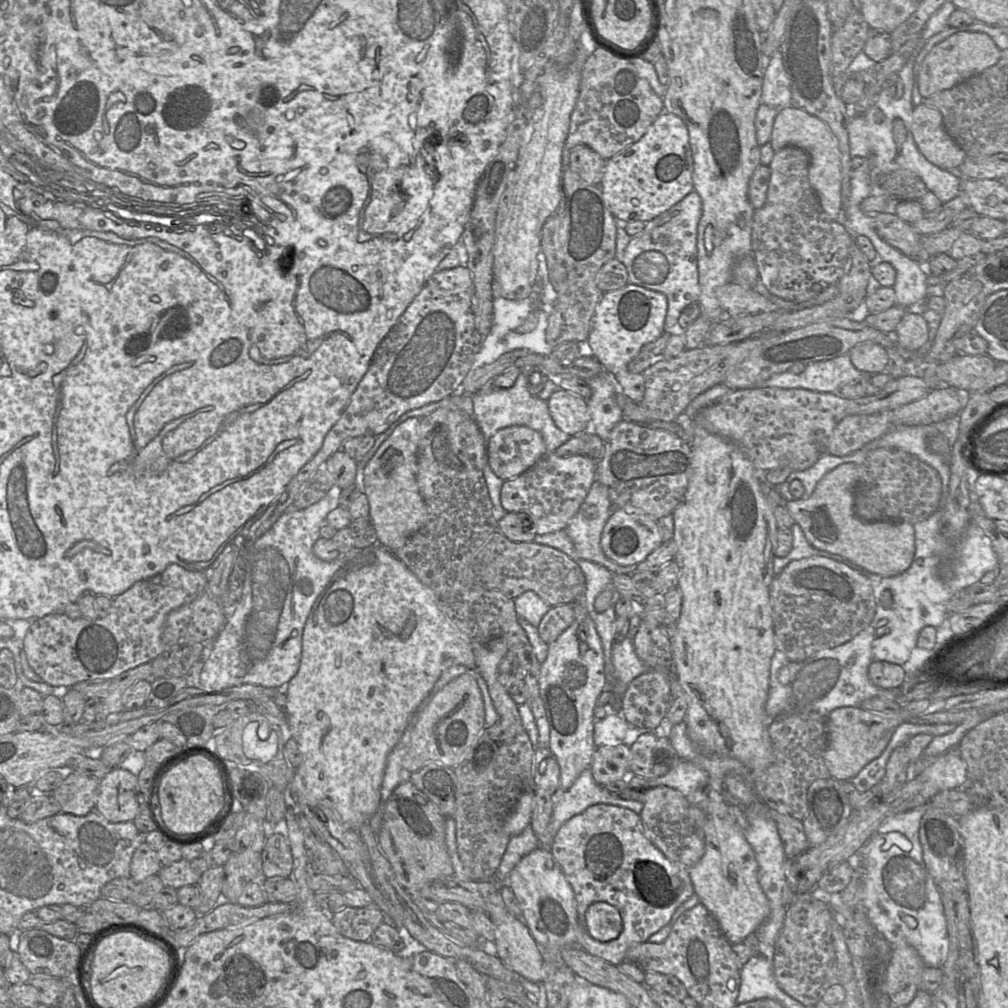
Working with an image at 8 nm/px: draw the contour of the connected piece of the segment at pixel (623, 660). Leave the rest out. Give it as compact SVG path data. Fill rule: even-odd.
M628 636L620 642L614 642L612 646L612 665L613 665L613 673L614 673L614 684L612 687L612 691L614 692L617 700L620 700L620 697L624 694L626 687L638 676L645 673L647 671L646 665L640 660L635 652L633 639Z

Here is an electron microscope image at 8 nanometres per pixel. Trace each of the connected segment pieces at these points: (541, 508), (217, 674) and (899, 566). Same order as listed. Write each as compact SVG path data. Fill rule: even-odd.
M548 452L533 467L518 477L504 481L501 503L507 512L525 512L533 517L537 535L565 529L578 512L593 482L597 460L587 455L557 456Z
M332 488L315 504L297 510L289 509L273 526L252 544L244 547L245 577L242 596L229 614L225 625L211 643L211 653L199 676L199 687L208 691L221 691L242 684L284 689L299 670L302 656L302 636L312 606L322 590L347 563L362 549L353 548L333 561L315 556L313 546L321 537L320 529L326 517L339 505L342 489Z
M844 463L828 472L807 499L786 502L786 508L814 548L849 559L867 571L884 577L906 571L915 554L915 531L906 521L866 522L855 512L855 488L860 464Z

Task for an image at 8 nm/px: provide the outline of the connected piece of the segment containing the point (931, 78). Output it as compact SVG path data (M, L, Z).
M958 32L935 45L924 58L917 76L920 95L926 99L943 90L980 74L995 65L1001 50L993 39L983 32Z

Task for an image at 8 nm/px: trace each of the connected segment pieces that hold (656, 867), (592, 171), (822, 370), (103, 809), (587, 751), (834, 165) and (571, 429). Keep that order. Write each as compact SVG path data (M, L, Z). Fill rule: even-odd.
M595 804L588 807L560 827L549 849L575 896L577 907L576 945L613 965L619 965L626 960L626 952L630 946L647 942L651 935L666 926L675 910L694 894L689 869L666 858L646 838L640 815L624 807L607 804ZM594 902L607 902L619 911L622 918L622 930L615 939L599 942L590 936L585 912Z
M577 145L569 152L569 167L591 185L599 185L606 160L587 146Z
M847 353L830 360L808 364L804 371L797 375L789 371L772 375L761 387L802 388L814 392L837 393L844 384L872 375L874 374L856 369Z
M121 767L112 768L99 780L95 810L110 822L133 821L139 812L137 776Z
M583 599L573 602L575 619L559 637L548 644L548 654L541 664L540 696L549 725L549 749L560 768L559 788L569 789L580 774L590 769L594 745L594 709L600 693L607 687L601 638Z
M786 106L777 111L772 129L771 145L774 152L786 146L796 146L809 154L809 183L825 213L832 220L840 219L842 217L840 152L837 140L827 124L801 109Z
M559 387L547 400L556 426L569 436L574 436L591 425L591 412L587 400Z

